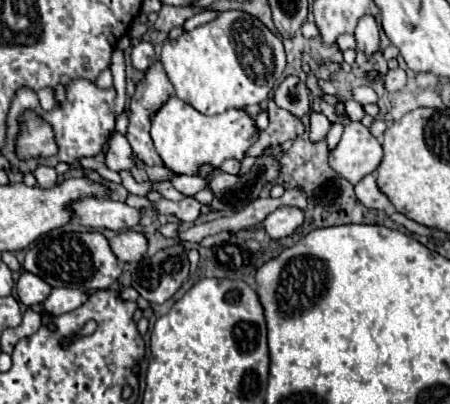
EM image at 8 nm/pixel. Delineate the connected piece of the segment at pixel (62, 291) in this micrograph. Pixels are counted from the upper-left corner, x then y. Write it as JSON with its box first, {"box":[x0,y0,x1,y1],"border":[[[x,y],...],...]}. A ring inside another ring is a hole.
{"box":[43,288,87,316],"border":[[[55,288],[51,296],[43,302],[43,310],[51,316],[67,314],[75,308],[79,308],[87,300],[87,294],[77,288]]]}

